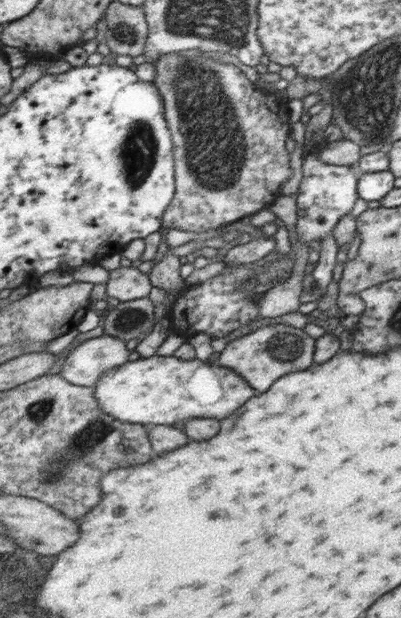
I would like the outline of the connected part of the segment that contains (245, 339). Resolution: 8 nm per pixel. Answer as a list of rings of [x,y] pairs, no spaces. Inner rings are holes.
[[[284,324],[267,325],[252,331],[240,338],[233,339],[219,352],[217,363],[218,366],[224,366],[227,369],[234,370],[234,374],[238,374],[241,378],[246,378],[246,382],[250,382],[250,386],[254,386],[254,390],[258,392],[264,392],[268,390],[268,386],[284,376],[284,374],[292,374],[292,372],[298,372],[308,369],[308,366],[312,364],[312,350],[315,349],[315,344],[312,338],[308,338],[304,334],[304,346],[302,346],[302,354],[298,354],[298,358],[290,360],[290,362],[280,362],[276,358],[272,358],[268,352],[266,352],[266,344],[268,340],[274,336],[274,334],[280,334],[280,332],[288,332],[288,334],[296,334],[298,330],[292,328],[292,326]]]

